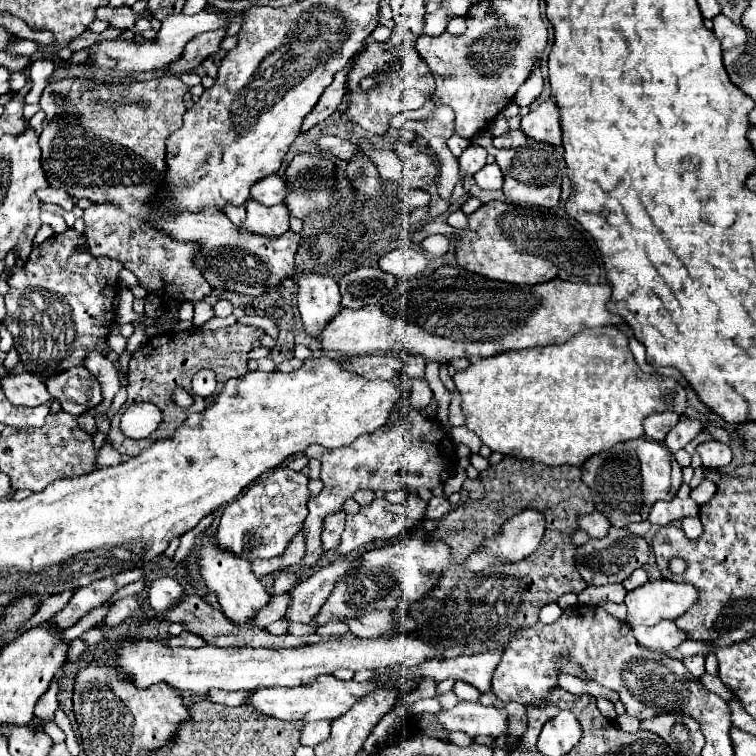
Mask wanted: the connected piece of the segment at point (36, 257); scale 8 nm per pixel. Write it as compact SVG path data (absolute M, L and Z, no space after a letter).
M68 229L56 235L52 243L44 241L40 249L34 249L30 259L24 265L16 265L12 277L8 279L10 291L8 297L4 297L8 315L4 325L14 335L14 349L18 351L24 369L40 379L84 365L90 351L98 351L104 357L110 353L106 339L114 323L114 297L118 291L118 273L122 271L122 263L110 261L108 257L90 257L86 249L76 251L76 245L82 245L82 233Z

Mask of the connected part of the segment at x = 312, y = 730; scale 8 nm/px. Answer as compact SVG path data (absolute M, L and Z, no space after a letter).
M318 721L318 723L310 723L302 729L302 735L300 735L300 743L302 745L308 745L308 747L314 747L318 743L322 743L324 739L328 739L330 735L330 723L326 721Z

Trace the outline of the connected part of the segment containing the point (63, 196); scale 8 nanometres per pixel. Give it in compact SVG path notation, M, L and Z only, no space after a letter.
M46 187L46 189L40 189L36 195L38 195L38 199L40 199L42 203L52 203L52 205L58 205L58 207L62 207L64 211L72 211L72 207L74 207L72 197L70 197L66 191L62 191L62 189Z

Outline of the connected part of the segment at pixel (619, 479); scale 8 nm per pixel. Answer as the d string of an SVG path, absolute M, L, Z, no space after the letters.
M638 437L616 443L612 449L590 457L582 465L582 481L592 491L596 511L606 515L614 527L628 527L634 521L648 519L648 513L656 501L676 497L682 483L682 469L662 443Z

